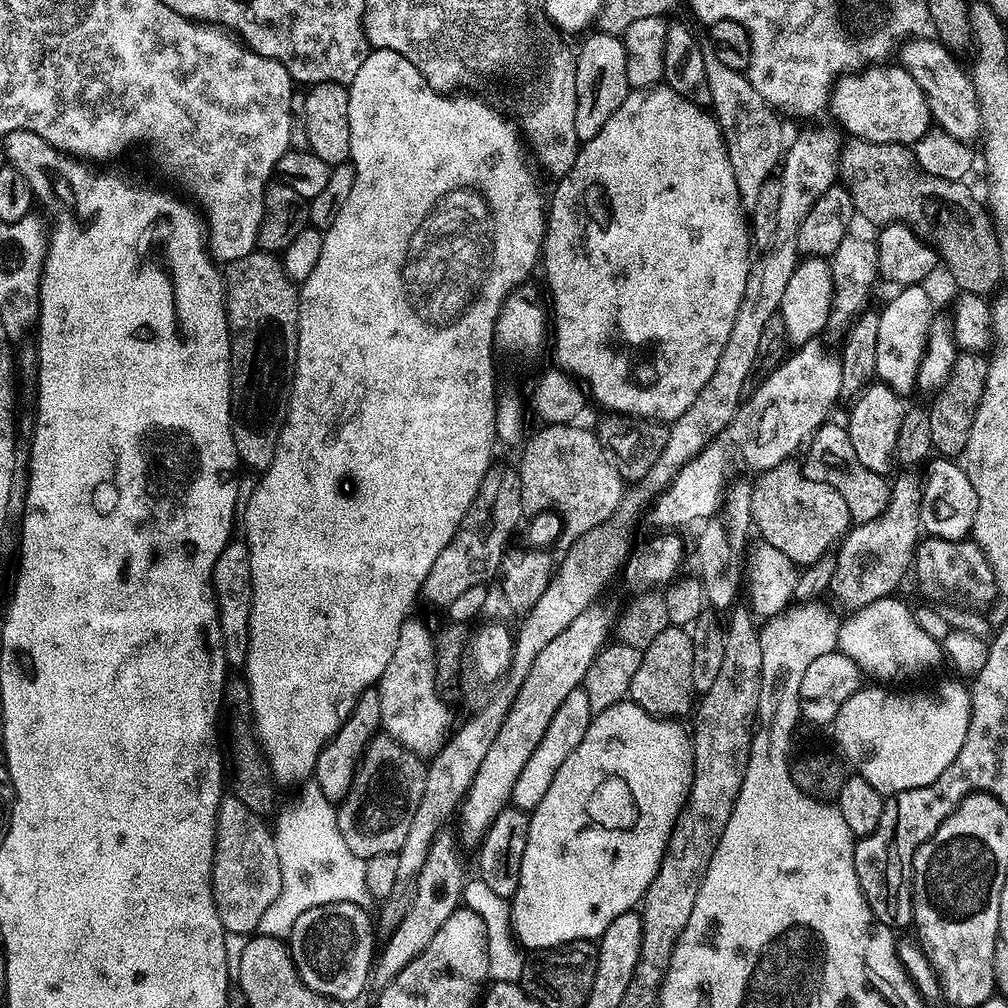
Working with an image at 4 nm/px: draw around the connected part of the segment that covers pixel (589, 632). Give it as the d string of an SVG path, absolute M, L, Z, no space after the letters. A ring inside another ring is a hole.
M591 606L583 610L582 614L574 618L566 626L566 630L551 639L538 654L538 658L535 658L530 674L526 676L505 721L502 722L502 728L498 730L486 758L473 776L472 785L468 788L472 796L465 793L463 803L459 806L458 819L460 818L466 827L487 830L496 815L509 807L514 782L518 782L518 774L522 774L522 766L526 766L530 754L538 750L542 734L546 734L546 726L550 726L558 706L566 702L566 694L583 685L586 670L590 670L590 662L594 662L596 653L606 643L604 616L597 608Z

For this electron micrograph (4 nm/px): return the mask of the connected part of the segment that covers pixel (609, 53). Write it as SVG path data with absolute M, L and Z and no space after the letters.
M593 31L593 36L588 36L581 46L580 52L575 53L576 58L576 109L574 110L574 130L577 141L583 142L594 138L602 126L606 126L610 114L622 106L622 102L628 97L630 91L626 78L626 50L620 36L611 36L608 32Z

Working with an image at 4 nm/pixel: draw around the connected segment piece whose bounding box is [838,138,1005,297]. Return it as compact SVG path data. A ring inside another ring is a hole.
M855 138L847 141L849 144L845 146L844 153L841 151L838 156L838 176L842 181L843 187L848 189L850 198L852 199L853 209L857 213L861 212L870 223L876 224L875 226L883 226L886 224L906 224L925 244L936 249L937 253L948 263L948 272L952 275L952 280L957 284L957 289L960 292L969 292L970 294L978 294L979 296L987 297L988 292L995 293L1001 287L1002 277L1005 275L1002 270L1002 254L1000 253L999 244L993 242L994 240L994 225L989 209L983 203L980 204L972 197L972 192L967 188L967 183L958 180L947 180L946 178L934 178L934 174L926 174L926 170L922 170L916 161L916 153L911 147L902 144L883 144L882 142L870 142L869 140L857 140ZM984 244L990 244L988 252L980 252L984 248Z

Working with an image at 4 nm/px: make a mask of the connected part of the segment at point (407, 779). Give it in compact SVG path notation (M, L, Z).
M376 735L356 769L352 788L336 809L338 830L354 854L368 862L399 851L422 799L426 776L427 767L421 757L401 746L390 735Z

